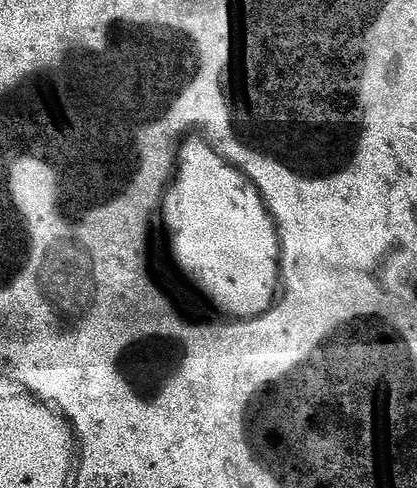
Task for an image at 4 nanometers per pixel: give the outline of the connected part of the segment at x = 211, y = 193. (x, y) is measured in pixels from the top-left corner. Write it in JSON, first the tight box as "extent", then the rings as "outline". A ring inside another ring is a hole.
{"extent":[160,152,280,321],"outline":[[[206,152],[196,153],[187,162],[182,180],[175,179],[169,185],[160,205],[160,216],[166,219],[175,258],[182,263],[183,270],[202,287],[203,294],[226,315],[223,317],[235,321],[253,320],[274,307],[280,292],[278,230],[257,186],[250,183],[250,177],[238,171],[222,156]]]}

